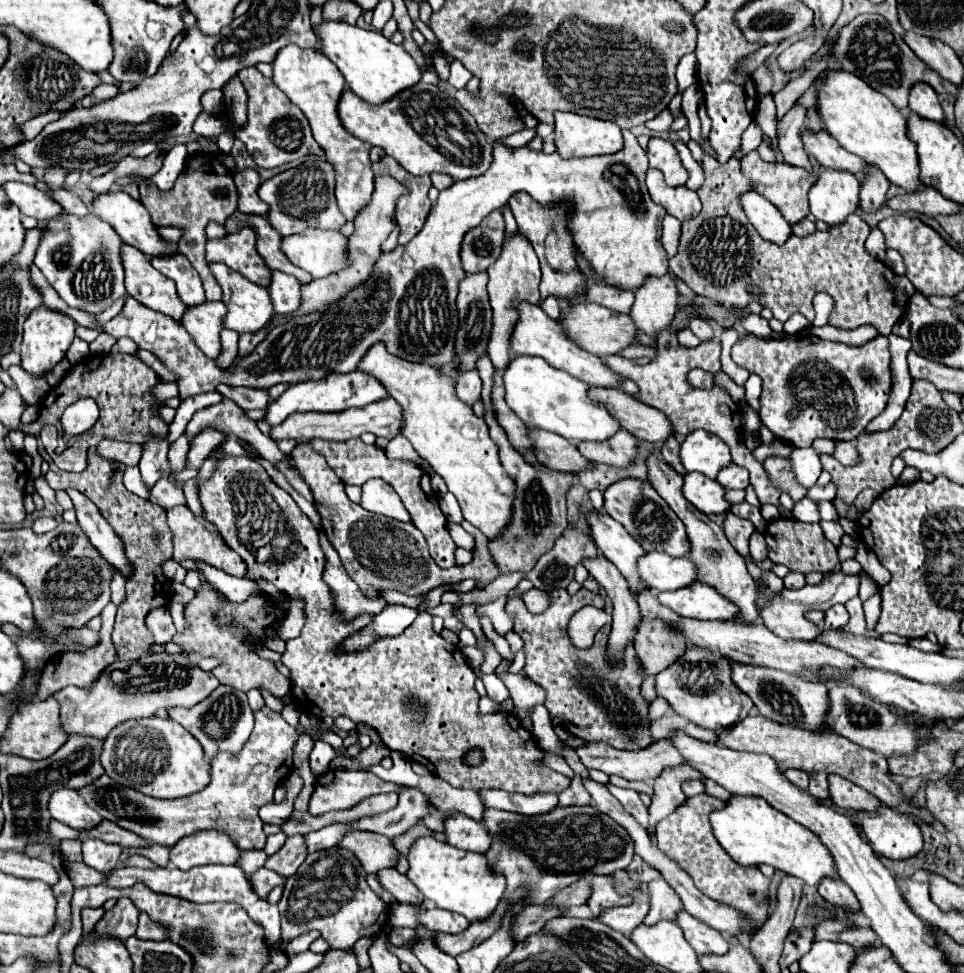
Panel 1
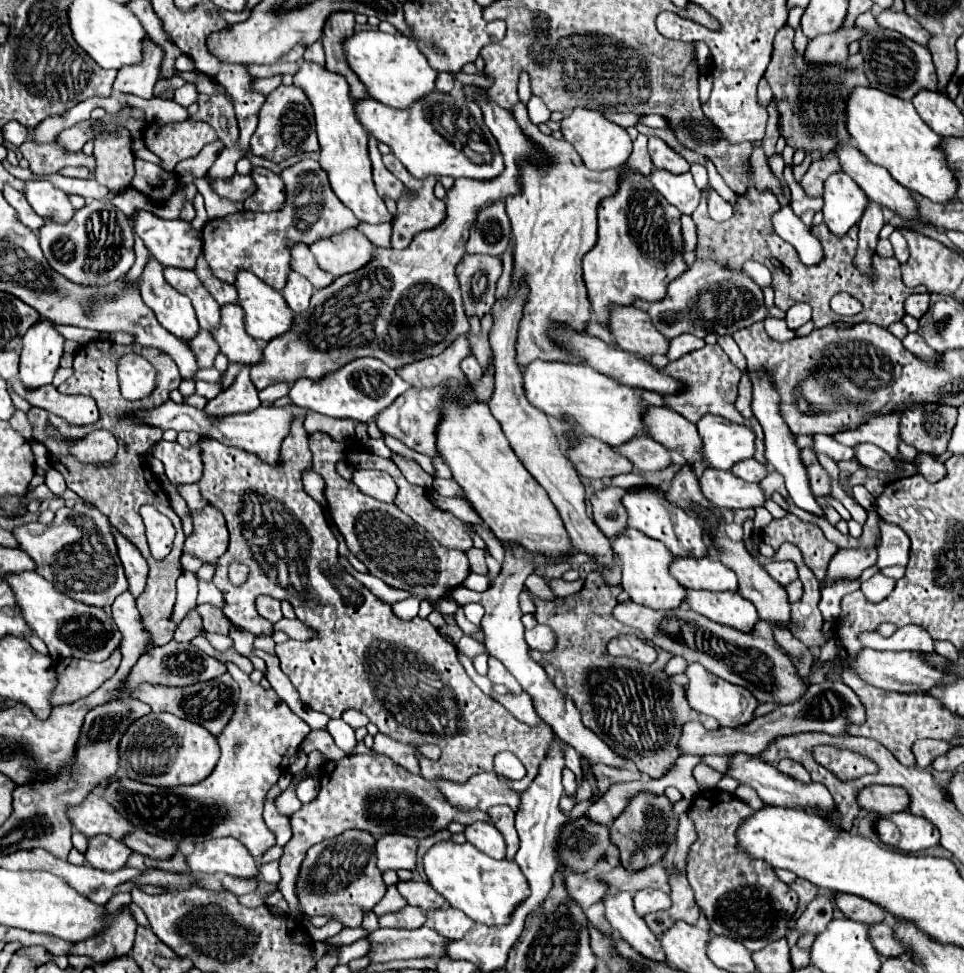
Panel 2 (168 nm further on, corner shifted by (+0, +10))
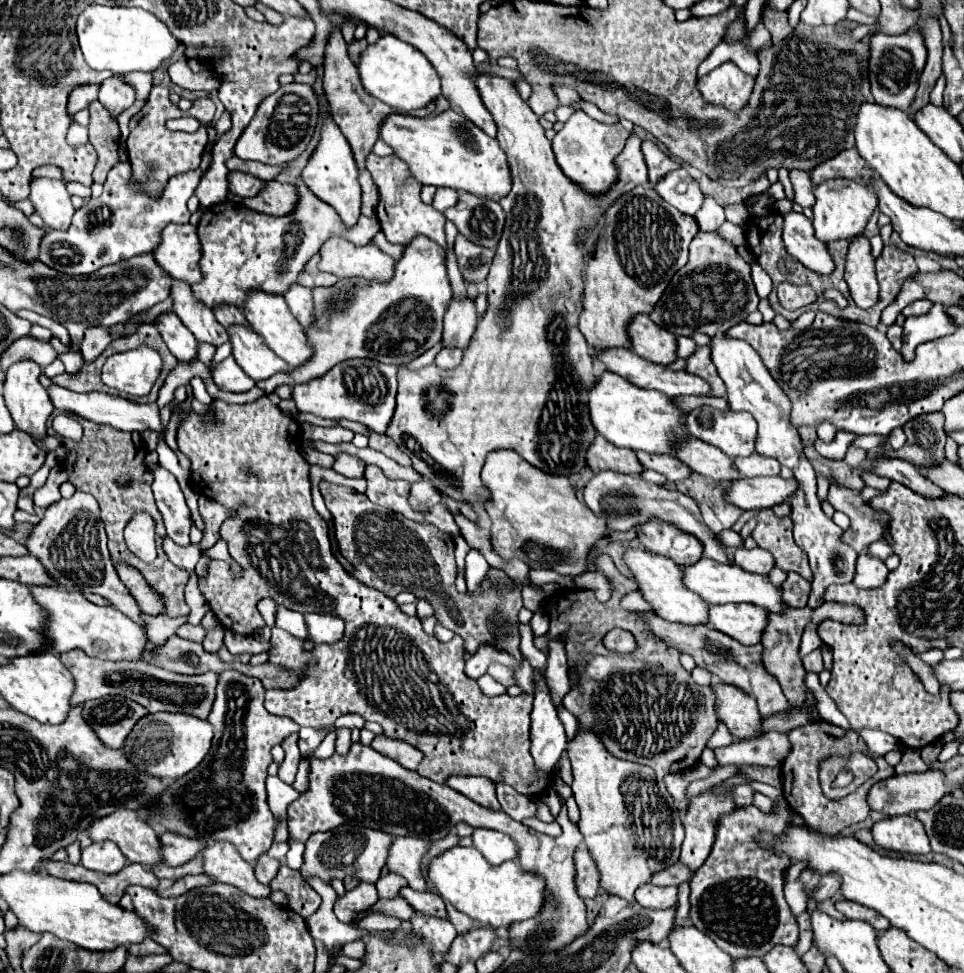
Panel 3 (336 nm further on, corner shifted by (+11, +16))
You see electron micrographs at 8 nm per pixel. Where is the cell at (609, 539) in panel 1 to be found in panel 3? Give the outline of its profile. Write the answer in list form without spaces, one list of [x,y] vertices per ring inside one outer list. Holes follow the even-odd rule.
[[[632,548],[626,550],[624,562],[634,572],[634,580],[638,582],[640,592],[654,606],[654,612],[660,618],[670,620],[670,622],[690,624],[690,626],[708,624],[708,602],[702,600],[696,592],[690,592],[688,588],[684,588],[684,582],[682,582],[684,572],[676,562],[672,562],[666,556],[650,554],[648,550],[632,550]]]

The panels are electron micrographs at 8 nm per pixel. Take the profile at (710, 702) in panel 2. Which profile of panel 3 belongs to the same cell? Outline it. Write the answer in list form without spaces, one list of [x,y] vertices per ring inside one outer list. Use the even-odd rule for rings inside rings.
[[[728,684],[712,686],[716,694],[716,714],[726,722],[734,740],[746,740],[760,736],[760,712],[756,708],[756,700],[740,688]]]

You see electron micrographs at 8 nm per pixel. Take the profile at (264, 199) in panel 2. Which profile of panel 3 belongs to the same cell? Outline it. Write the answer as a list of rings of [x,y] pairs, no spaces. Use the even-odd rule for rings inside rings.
[[[278,180],[266,182],[264,192],[244,200],[244,206],[256,212],[264,212],[268,216],[288,216],[288,212],[292,212],[296,204],[298,204],[296,188],[290,184],[282,184]]]

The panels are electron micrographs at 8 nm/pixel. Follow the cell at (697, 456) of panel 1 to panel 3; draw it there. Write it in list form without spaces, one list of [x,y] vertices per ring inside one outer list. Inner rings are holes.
[[[702,406],[688,414],[686,430],[692,438],[720,448],[730,458],[754,454],[756,420],[748,412],[720,412]]]

